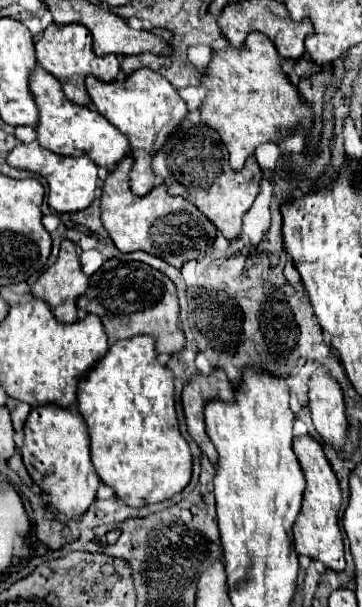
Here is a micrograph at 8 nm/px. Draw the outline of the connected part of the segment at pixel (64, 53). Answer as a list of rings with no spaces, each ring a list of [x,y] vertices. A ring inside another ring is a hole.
[[[50,24],[34,48],[36,48],[38,66],[42,66],[46,72],[50,72],[54,78],[60,80],[66,98],[72,100],[74,104],[90,106],[90,98],[84,86],[84,78],[88,74],[96,76],[98,80],[110,82],[110,80],[116,80],[120,72],[120,60],[114,54],[106,54],[100,58],[92,52],[92,36],[86,30],[86,26],[80,26],[80,24],[66,24],[66,26]]]

